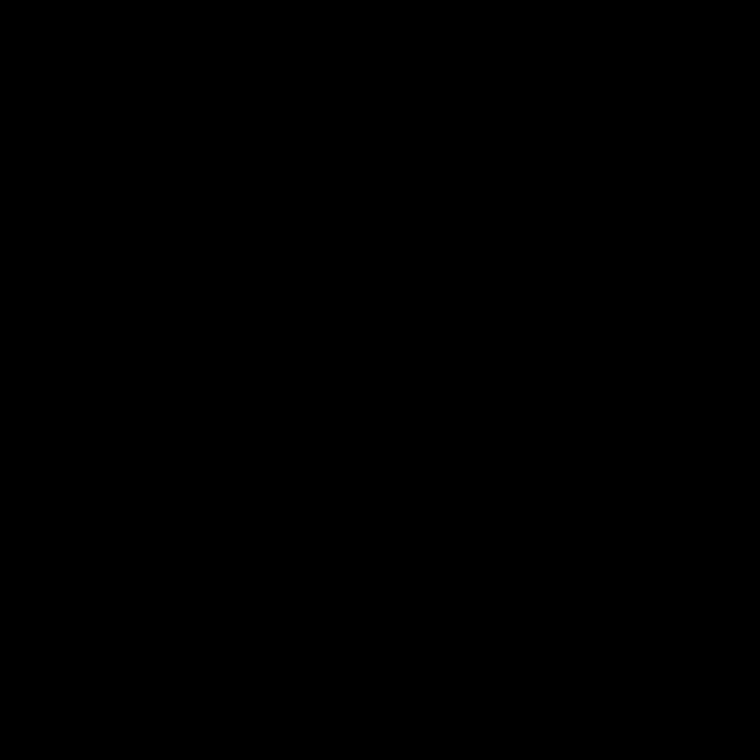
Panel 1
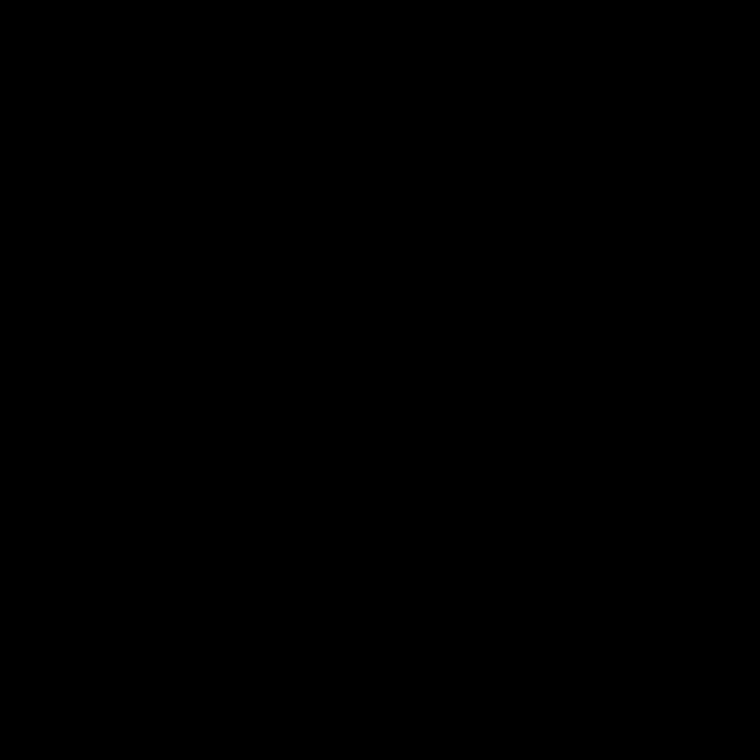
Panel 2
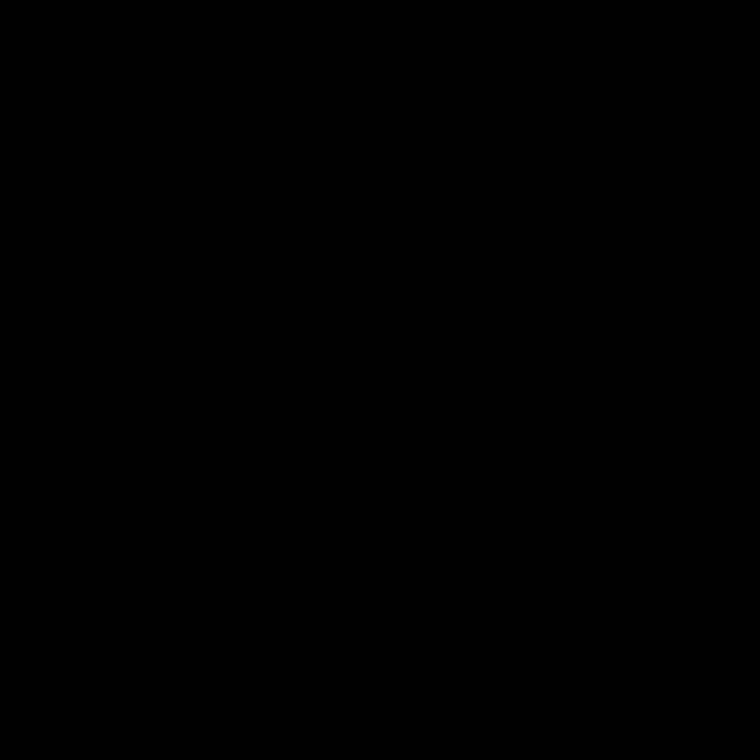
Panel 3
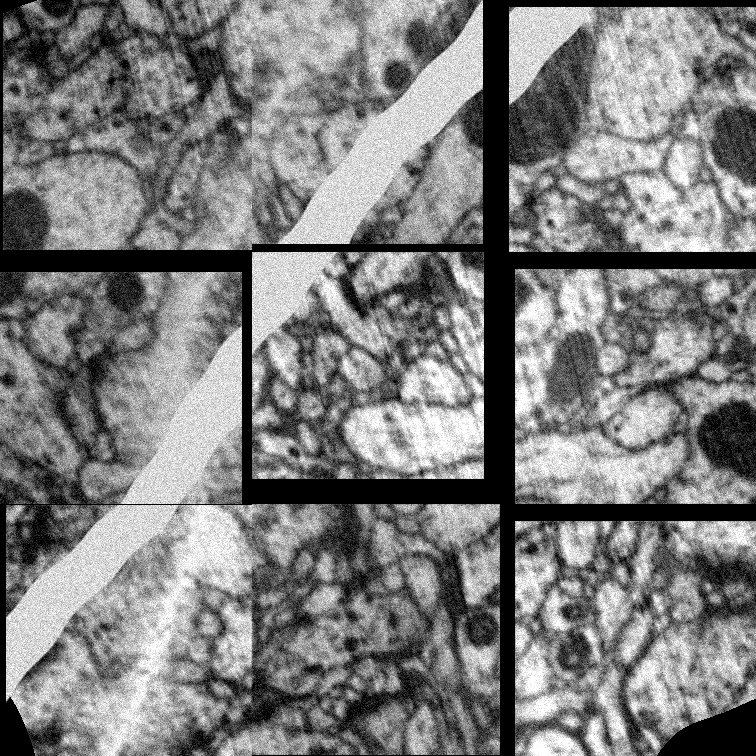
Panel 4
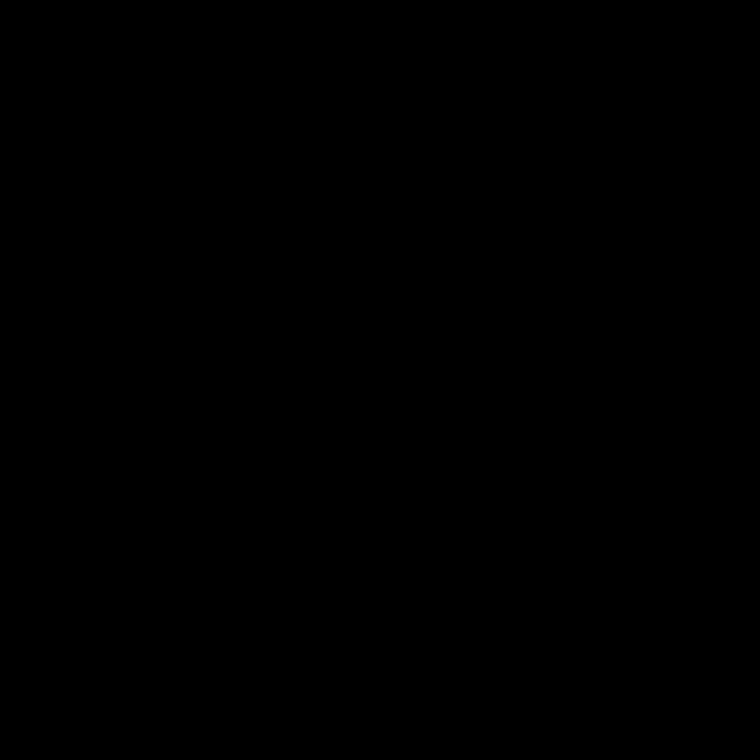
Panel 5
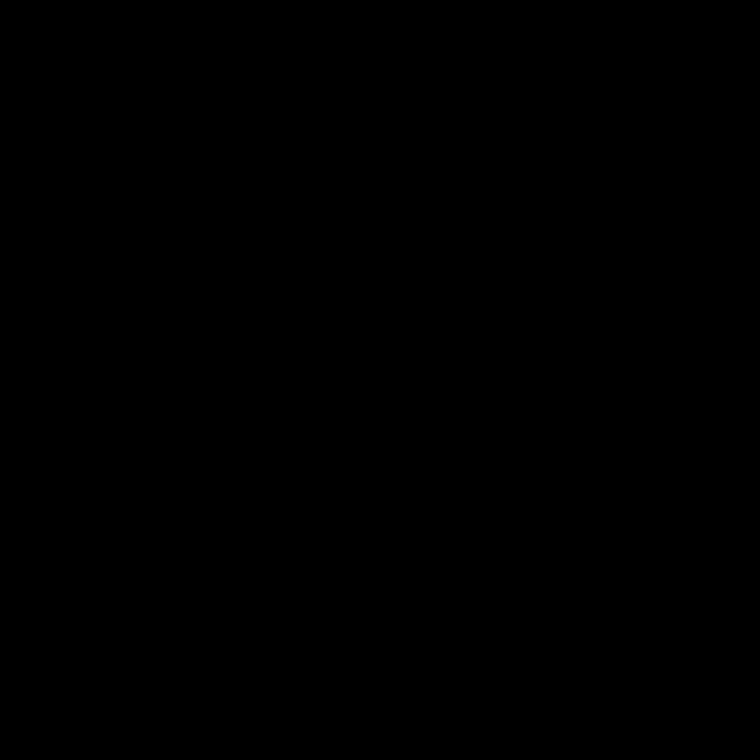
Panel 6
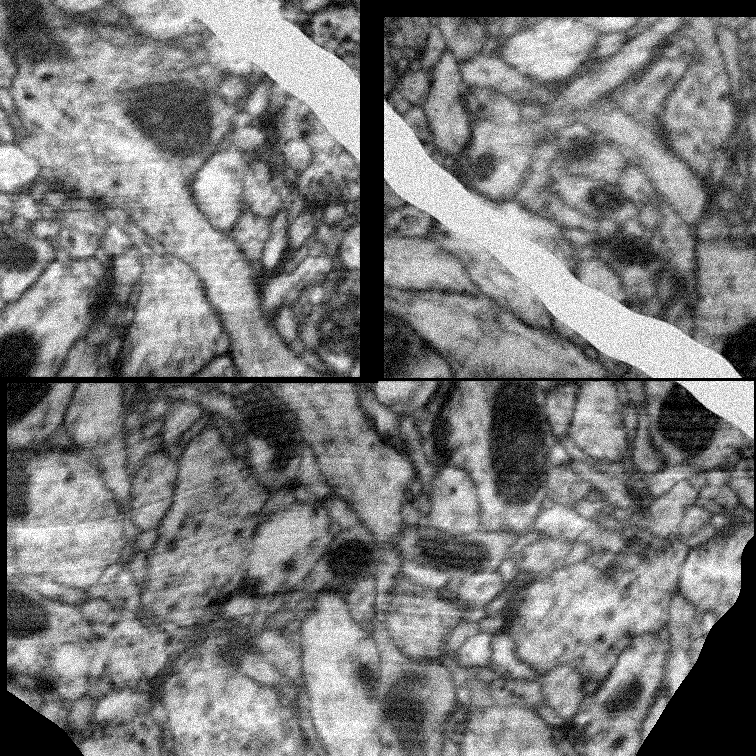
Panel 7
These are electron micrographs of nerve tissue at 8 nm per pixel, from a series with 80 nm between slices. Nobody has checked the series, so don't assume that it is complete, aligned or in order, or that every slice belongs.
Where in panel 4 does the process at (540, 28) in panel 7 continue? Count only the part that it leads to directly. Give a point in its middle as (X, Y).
(557, 753)

